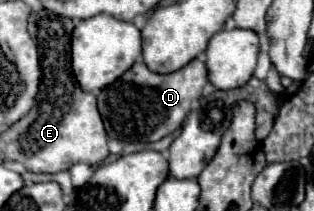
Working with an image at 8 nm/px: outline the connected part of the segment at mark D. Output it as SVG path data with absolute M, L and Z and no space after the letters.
M191 60L177 72L157 74L143 62L133 64L121 78L97 94L99 112L105 122L109 138L123 142L157 142L163 136L177 130L191 112L193 100L201 98L201 90L207 84L207 66L201 60Z

